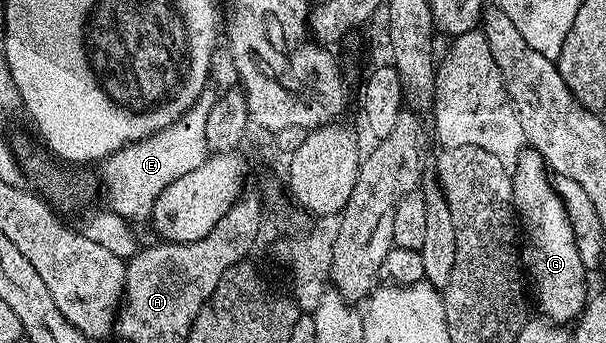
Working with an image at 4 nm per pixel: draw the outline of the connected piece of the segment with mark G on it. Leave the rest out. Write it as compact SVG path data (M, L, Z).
M531 147L523 148L518 157L516 167L512 171L514 178L514 211L520 222L520 256L525 272L532 282L532 293L538 296L538 305L543 309L545 316L552 322L574 323L581 318L583 309L588 304L588 292L586 293L586 277L588 270L582 266L580 251L576 251L576 239L572 231L572 223L568 219L568 211L564 203L558 197L551 178L548 176L548 166L542 156Z

